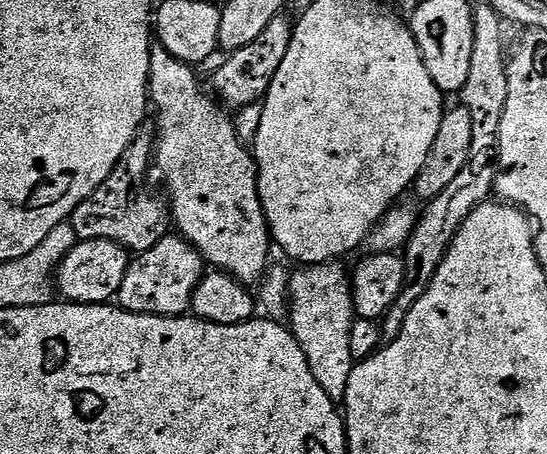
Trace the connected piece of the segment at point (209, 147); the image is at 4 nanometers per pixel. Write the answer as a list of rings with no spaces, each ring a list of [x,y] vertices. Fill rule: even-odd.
[[[152,46],[147,93],[150,106],[154,108],[153,119],[155,115],[155,123],[159,126],[159,135],[157,131],[153,139],[153,167],[159,170],[167,186],[166,198],[174,230],[192,243],[212,268],[233,276],[244,285],[255,285],[267,274],[273,252],[273,240],[259,196],[255,157],[235,132],[234,118],[212,98],[204,84],[204,88],[199,84],[195,71],[192,64],[177,61],[177,57],[163,47]]]

